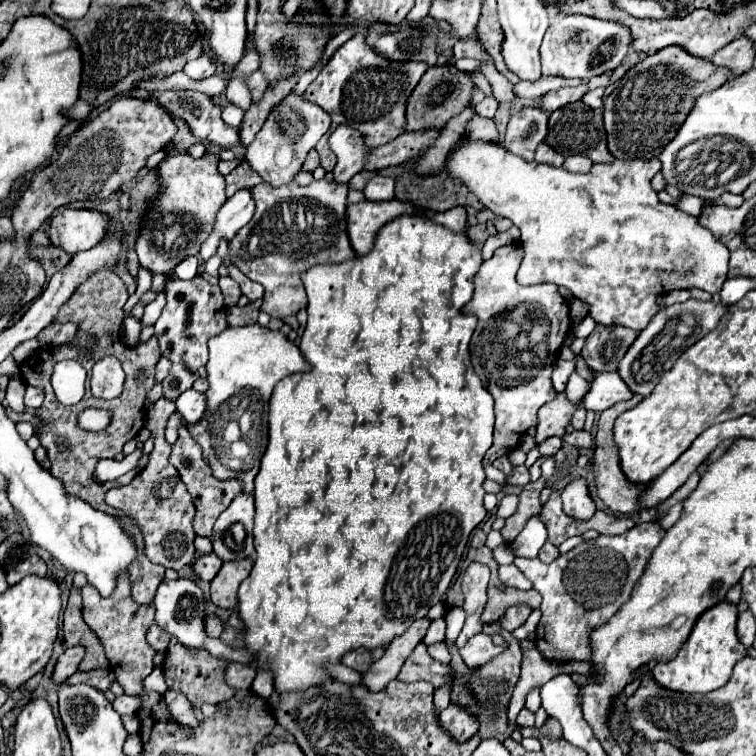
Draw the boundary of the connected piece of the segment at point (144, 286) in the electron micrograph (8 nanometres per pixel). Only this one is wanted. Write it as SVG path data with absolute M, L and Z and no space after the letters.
M140 266L138 272L137 288L134 294L129 296L129 300L127 300L127 304L125 304L125 316L127 316L129 308L131 308L133 304L137 304L137 302L141 300L143 294L145 294L151 288L152 278L153 273Z

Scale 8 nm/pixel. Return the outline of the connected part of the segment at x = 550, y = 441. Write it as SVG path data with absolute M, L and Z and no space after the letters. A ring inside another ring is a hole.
M561 436L547 438L545 442L541 442L541 446L539 446L539 452L541 452L543 456L553 456L553 454L557 454L557 450L561 448L561 444L563 444Z

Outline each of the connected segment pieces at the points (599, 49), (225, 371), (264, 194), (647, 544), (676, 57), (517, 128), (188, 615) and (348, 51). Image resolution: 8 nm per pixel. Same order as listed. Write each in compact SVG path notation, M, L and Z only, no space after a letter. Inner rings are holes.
M567 14L559 22L551 24L541 42L541 66L543 74L589 80L615 70L629 54L629 42L633 36L621 22L605 22L601 18L585 18L583 14Z
M259 324L229 326L225 332L209 340L207 362L207 410L197 426L187 426L193 440L203 448L203 458L217 478L241 478L243 492L253 492L253 480L259 472L259 460L269 442L269 398L279 380L293 372L305 372L309 364L303 360L299 348L287 340L283 332L271 332ZM231 422L243 422L243 458L233 454L235 436L229 434Z
M261 182L253 188L253 198L255 198L255 216L253 220L243 226L235 238L229 242L229 256L231 262L251 280L263 284L265 294L263 294L263 306L261 310L267 312L271 318L285 320L289 316L295 316L299 310L307 308L307 294L305 286L301 282L301 274L315 266L315 264L339 264L345 260L357 258L355 250L351 250L351 242L345 230L345 210L347 210L347 194L349 186L341 182L311 182L309 186L299 186L295 182L273 188L267 182Z
M645 522L637 524L625 534L619 536L599 536L597 540L585 540L583 544L575 546L567 554L561 554L555 562L543 564L539 558L515 558L515 566L533 582L533 588L543 596L541 602L541 622L537 628L535 644L541 650L541 654L551 662L569 662L569 660L589 660L589 634L597 630L597 626L603 626L609 616L613 616L631 596L633 584L639 582L641 572L645 572L645 566L653 554L653 550L659 546L661 538L665 536L665 530L657 522Z
M667 46L657 54L637 62L613 88L605 102L605 130L609 150L615 158L639 158L649 160L661 154L661 150L675 138L677 130L685 122L689 110L697 98L705 92L719 88L729 78L727 70L713 66L703 58L685 54L681 46ZM675 76L675 78L661 78ZM635 128L635 130L633 130Z
M525 108L511 116L503 138L503 148L521 158L535 158L535 148L547 136L547 114L539 108Z
M179 578L179 580L163 580L161 586L157 588L153 604L157 608L155 622L165 632L175 636L183 646L205 648L205 650L209 650L217 658L225 658L225 660L233 660L233 662L241 662L241 664L249 662L247 652L243 648L235 650L235 648L225 646L221 640L215 640L215 638L207 636L205 626L203 626L203 622L205 622L205 596L203 596L203 590L193 580L183 580L183 578Z
M355 34L351 40L347 40L333 56L331 60L325 64L325 68L319 72L319 76L315 78L315 82L311 82L311 86L305 90L303 98L321 106L325 112L331 114L331 124L330 129L322 136L322 138L317 142L315 150L319 152L320 165L331 172L335 168L335 154L329 150L328 137L333 130L339 124L347 124L355 130L359 130L361 134L365 134L367 142L371 148L377 148L377 146L383 146L385 142L391 142L393 138L397 138L401 132L405 132L405 104L409 100L409 94L415 90L417 82L421 80L421 76L425 74L427 66L425 62L395 62L395 60L389 60L381 54L377 54L365 40L363 34Z

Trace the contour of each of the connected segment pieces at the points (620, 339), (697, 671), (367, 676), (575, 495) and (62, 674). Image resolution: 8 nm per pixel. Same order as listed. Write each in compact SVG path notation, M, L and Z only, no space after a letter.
M595 326L585 340L581 356L593 372L617 370L617 362L621 362L637 334L625 326Z
M723 600L717 606L705 610L705 614L697 618L697 626L693 626L689 638L685 640L685 646L681 646L677 656L669 662L659 662L653 668L653 678L661 686L669 690L679 690L679 692L703 692L705 694L705 692L725 686L725 682L731 678L733 666L737 664L737 660L745 658L749 650L737 638L737 616L739 616L737 606L729 600Z
M423 618L413 622L413 626L409 626L409 630L405 630L405 634L397 636L385 650L383 658L377 660L365 674L363 674L363 684L369 690L383 690L391 680L397 678L403 662L409 658L409 654L415 650L415 646L419 642L423 642L423 636L429 628L431 620Z
M577 476L573 478L561 492L561 498L563 498L563 510L567 516L573 516L573 518L581 518L581 520L587 520L595 514L595 500L591 498L589 494L589 486L587 486L587 480Z
M81 646L67 648L67 650L63 652L63 656L57 660L53 680L55 680L55 682L63 682L67 676L75 674L75 672L77 672L77 666L79 666L79 662L81 662L81 656L85 656L85 650L81 650Z

